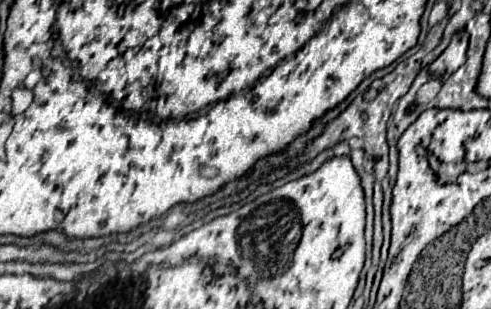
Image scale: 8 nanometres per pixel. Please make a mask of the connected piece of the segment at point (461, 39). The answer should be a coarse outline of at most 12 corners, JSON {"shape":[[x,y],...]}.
{"shape":[[458,30],[448,48],[428,66],[448,76],[466,62],[468,32]]}

